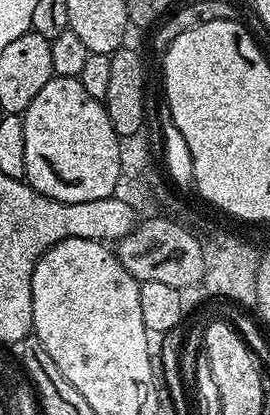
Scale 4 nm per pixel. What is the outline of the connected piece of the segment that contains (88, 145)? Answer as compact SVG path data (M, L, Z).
M55 76L50 80L48 86L44 86L44 90L40 90L40 94L36 94L36 98L32 98L32 102L22 116L22 125L24 126L25 179L40 194L44 194L48 198L56 198L56 202L96 202L100 198L114 195L117 179L120 178L120 132L114 129L117 128L115 121L108 118L105 103L92 98L92 94L88 94L88 90L84 90L84 86L78 79L73 76Z

